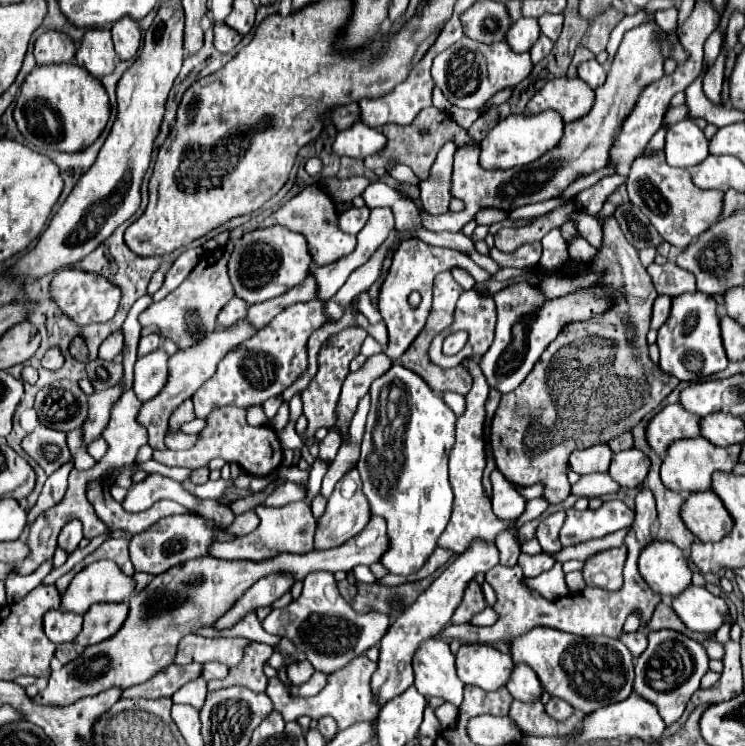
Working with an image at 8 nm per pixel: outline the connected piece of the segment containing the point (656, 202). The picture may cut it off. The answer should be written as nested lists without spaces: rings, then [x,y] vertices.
[[[663,150],[657,154],[639,156],[631,174],[627,176],[627,194],[631,204],[635,204],[657,228],[657,232],[675,248],[685,248],[699,234],[703,234],[711,222],[715,222],[723,208],[723,192],[721,190],[701,190],[693,184],[689,170],[673,168],[665,162]]]

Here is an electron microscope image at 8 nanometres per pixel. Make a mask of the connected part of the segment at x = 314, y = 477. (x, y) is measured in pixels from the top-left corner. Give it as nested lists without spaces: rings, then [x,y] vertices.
[[[315,460],[313,462],[313,468],[311,468],[311,472],[309,472],[309,486],[307,486],[307,498],[305,498],[305,502],[311,506],[313,504],[313,500],[317,498],[317,494],[319,494],[319,488],[321,488],[321,480],[323,480],[323,476],[325,476],[325,472],[327,472],[327,468],[331,466],[331,462],[329,460]]]

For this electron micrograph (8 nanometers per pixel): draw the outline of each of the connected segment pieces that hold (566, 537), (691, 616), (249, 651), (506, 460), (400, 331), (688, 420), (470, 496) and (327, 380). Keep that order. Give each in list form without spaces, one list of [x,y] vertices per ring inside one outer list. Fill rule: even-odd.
[[[609,500],[597,510],[567,510],[567,520],[561,528],[561,544],[573,546],[579,542],[587,542],[593,538],[601,538],[615,530],[627,528],[633,524],[635,512],[625,506],[621,500]]]
[[[689,586],[673,600],[673,610],[683,624],[701,634],[715,634],[729,616],[729,606],[721,596],[713,596],[705,588]]]
[[[251,642],[245,648],[243,660],[237,666],[229,668],[229,676],[225,680],[207,682],[207,688],[209,690],[223,690],[229,686],[243,686],[243,688],[249,688],[253,692],[265,692],[269,680],[263,672],[263,666],[271,654],[273,654],[271,646]]]
[[[611,216],[603,222],[603,248],[599,250],[599,256],[595,258],[589,272],[603,270],[603,266],[617,268],[617,270],[605,270],[605,276],[601,284],[619,288],[619,300],[617,306],[607,312],[605,316],[597,316],[595,320],[587,322],[573,322],[563,328],[563,332],[555,338],[555,342],[549,344],[549,348],[541,354],[529,376],[509,394],[501,396],[499,408],[491,422],[491,448],[495,456],[497,470],[517,486],[531,486],[535,482],[545,484],[543,498],[547,498],[551,504],[563,502],[571,494],[571,484],[567,482],[567,468],[569,468],[569,456],[573,450],[581,450],[593,444],[609,442],[611,438],[633,430],[651,410],[655,410],[675,388],[677,380],[669,374],[663,374],[653,364],[647,354],[647,332],[649,332],[649,318],[651,318],[651,306],[657,298],[655,286],[647,270],[639,270],[639,258],[637,250],[627,242],[625,234],[621,232],[619,222]],[[565,350],[565,368],[563,372],[551,370],[557,362],[559,352]],[[539,410],[539,418],[531,418]]]
[[[417,238],[413,240],[407,240],[403,244],[399,244],[399,248],[395,250],[393,254],[393,260],[391,260],[391,270],[389,270],[389,276],[385,278],[383,286],[381,286],[381,296],[379,296],[379,312],[387,324],[387,330],[389,330],[389,348],[385,350],[387,356],[391,360],[399,360],[399,356],[405,352],[405,348],[415,340],[415,336],[423,330],[425,326],[425,320],[429,316],[429,310],[431,310],[431,288],[433,288],[433,278],[443,272],[443,270],[449,270],[453,266],[459,266],[459,268],[465,268],[471,272],[471,276],[477,280],[477,282],[483,282],[489,278],[489,274],[479,268],[469,256],[457,252],[457,250],[451,250],[451,248],[441,248],[441,246],[431,246],[431,244],[425,244]],[[417,290],[421,294],[421,304],[417,308],[411,308],[409,302],[407,302],[407,296]]]
[[[671,404],[663,408],[647,426],[647,440],[651,448],[663,456],[665,450],[683,438],[699,436],[699,416],[689,414],[681,404]]]
[[[463,360],[463,366],[469,370],[471,378],[473,378],[473,386],[469,390],[469,394],[465,396],[465,412],[459,416],[457,420],[457,440],[453,444],[451,456],[449,456],[449,482],[455,494],[453,500],[453,514],[451,520],[445,528],[445,532],[439,538],[439,546],[445,550],[451,550],[455,554],[461,554],[467,550],[467,546],[471,546],[475,540],[483,540],[487,544],[495,542],[495,536],[499,532],[515,532],[515,538],[519,536],[517,528],[515,528],[515,520],[499,520],[493,510],[491,510],[491,502],[485,494],[483,488],[483,470],[485,470],[485,442],[483,442],[483,422],[485,422],[485,400],[487,400],[487,392],[489,392],[489,384],[487,380],[483,380],[483,370],[479,368],[477,360]]]
[[[351,326],[351,328],[345,328],[341,330],[339,334],[331,336],[319,350],[319,370],[315,374],[315,378],[309,382],[309,386],[303,390],[303,414],[307,416],[307,428],[303,432],[305,438],[313,438],[315,432],[319,428],[331,428],[335,426],[335,408],[339,404],[339,392],[341,392],[341,384],[343,380],[347,378],[349,374],[349,364],[351,360],[359,354],[361,350],[361,344],[367,336],[367,330],[361,328],[361,326]]]

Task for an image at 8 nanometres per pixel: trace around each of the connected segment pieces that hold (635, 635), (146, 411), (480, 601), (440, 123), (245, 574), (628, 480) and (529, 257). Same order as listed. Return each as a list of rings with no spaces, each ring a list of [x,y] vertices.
[[[637,630],[637,632],[631,632],[631,634],[621,634],[619,636],[619,640],[629,648],[629,652],[637,658],[637,656],[641,656],[643,654],[643,650],[647,648],[647,634],[645,632],[641,632],[641,630]]]
[[[239,320],[237,324],[233,324],[231,328],[221,328],[221,330],[215,330],[211,332],[205,340],[201,340],[199,344],[187,348],[187,350],[179,350],[175,352],[171,358],[169,358],[169,372],[171,376],[167,378],[167,388],[163,388],[163,392],[159,392],[159,396],[155,396],[155,400],[147,400],[143,402],[141,410],[139,410],[139,424],[143,424],[147,428],[147,434],[149,434],[149,446],[153,450],[167,450],[165,446],[165,430],[167,430],[167,420],[171,416],[171,412],[189,396],[193,396],[197,392],[199,386],[203,386],[203,382],[215,374],[215,368],[219,364],[219,360],[223,360],[223,356],[239,346],[241,342],[245,342],[247,338],[251,338],[255,334],[255,330],[245,322],[245,320]]]
[[[471,580],[471,582],[467,584],[467,588],[465,588],[463,600],[461,600],[461,604],[457,606],[457,612],[453,614],[451,622],[453,622],[453,624],[467,624],[467,622],[471,622],[471,618],[473,618],[475,614],[483,612],[485,606],[487,606],[487,602],[485,602],[485,596],[483,596],[483,592],[481,592],[479,582]]]
[[[425,108],[423,112],[419,112],[419,116],[407,124],[407,126],[399,126],[399,124],[385,124],[381,128],[381,132],[387,136],[387,148],[375,156],[369,156],[365,158],[365,168],[385,168],[389,166],[389,162],[395,158],[397,164],[405,164],[409,166],[415,176],[419,180],[427,180],[431,176],[431,164],[435,162],[435,156],[439,152],[439,148],[447,142],[447,140],[455,140],[457,148],[461,146],[467,146],[467,144],[479,144],[475,138],[469,136],[469,132],[465,128],[461,128],[447,112],[443,110],[437,110],[437,108]]]
[[[373,516],[367,522],[367,528],[359,532],[359,536],[353,536],[343,546],[331,550],[313,550],[299,556],[283,552],[283,556],[273,556],[259,562],[219,560],[205,556],[199,560],[187,560],[187,564],[177,564],[175,568],[169,568],[167,572],[155,576],[141,592],[131,596],[129,616],[123,622],[123,628],[111,636],[111,640],[87,646],[83,654],[79,654],[73,662],[53,670],[49,684],[35,698],[31,698],[31,702],[41,706],[67,706],[109,688],[125,690],[129,686],[143,684],[151,680],[155,672],[173,664],[179,640],[183,636],[215,624],[219,616],[223,616],[235,604],[235,600],[239,600],[239,596],[243,596],[259,578],[269,574],[291,574],[295,582],[303,582],[311,572],[349,572],[357,564],[369,566],[373,562],[379,562],[385,550],[385,520]]]
[[[631,448],[613,454],[609,476],[623,488],[639,488],[647,478],[649,468],[651,468],[649,458],[641,450]]]
[[[533,242],[533,244],[523,244],[521,248],[517,248],[515,252],[501,252],[497,248],[491,250],[491,258],[499,264],[499,266],[515,266],[515,268],[525,268],[525,266],[533,266],[539,262],[543,252],[541,242]]]

